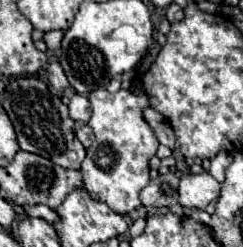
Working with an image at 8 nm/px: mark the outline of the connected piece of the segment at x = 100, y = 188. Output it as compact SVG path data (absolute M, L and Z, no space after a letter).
M94 90L90 96L92 116L88 126L94 130L96 140L88 148L82 162L82 176L86 192L118 214L130 214L142 208L138 192L150 182L148 162L156 154L158 140L154 130L146 124L142 110L148 106L148 96L136 96L130 90L118 90L110 94L106 90Z

